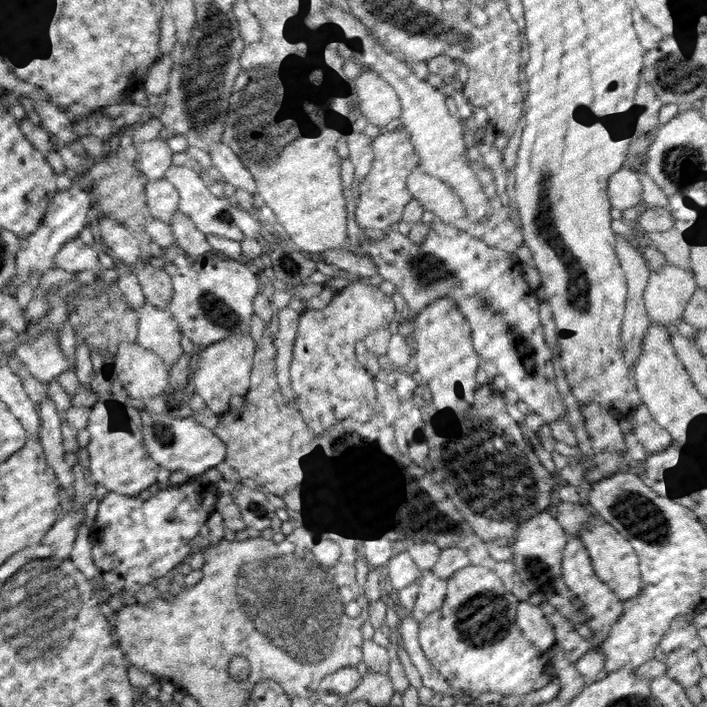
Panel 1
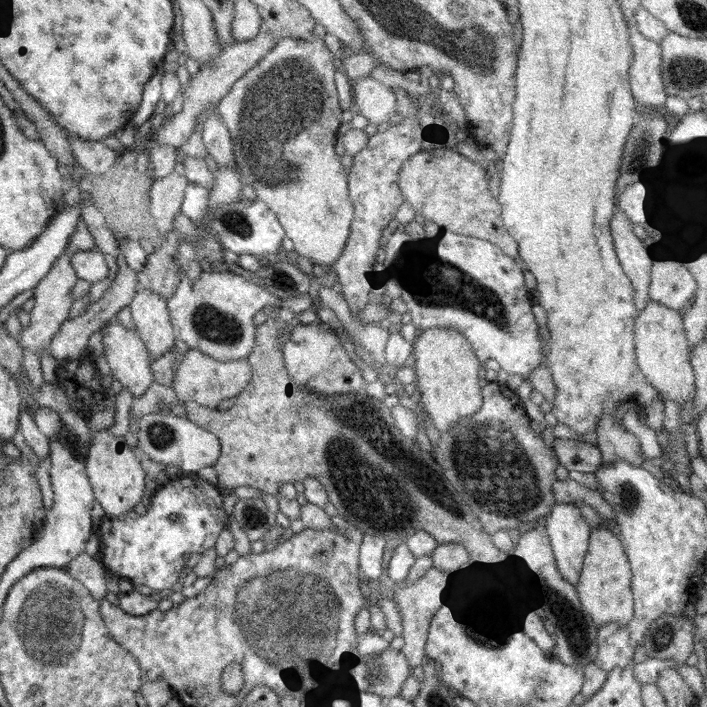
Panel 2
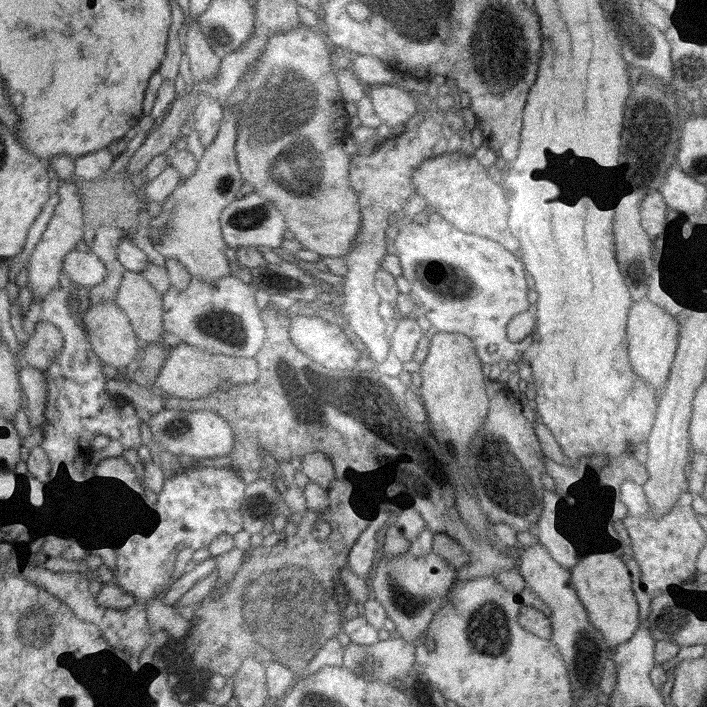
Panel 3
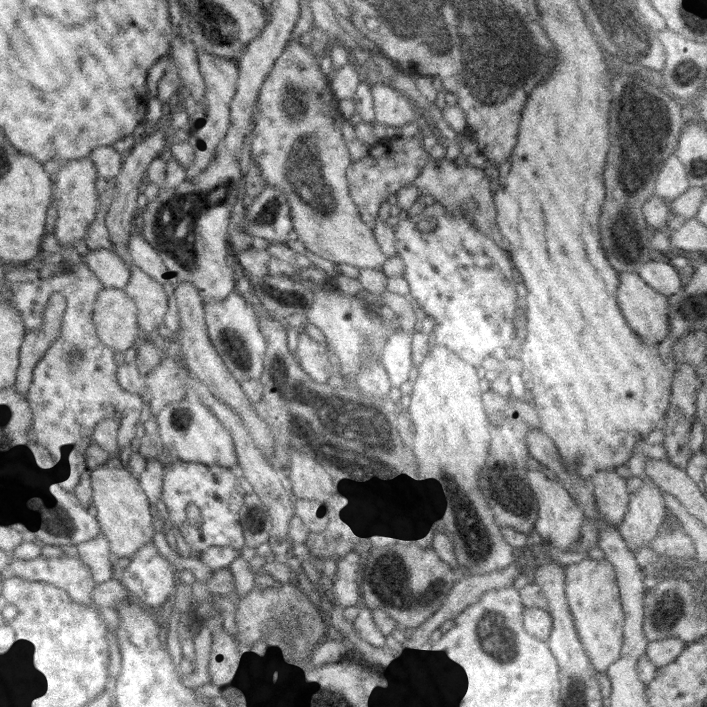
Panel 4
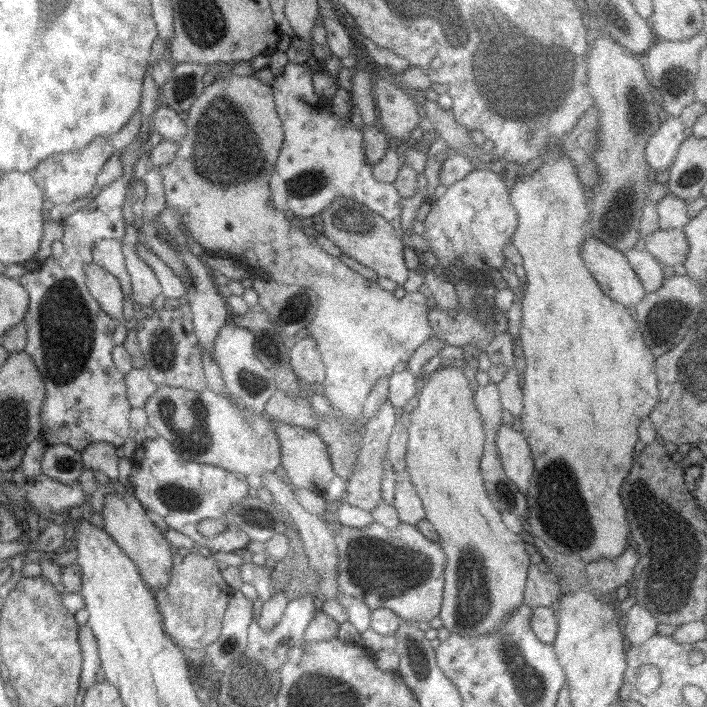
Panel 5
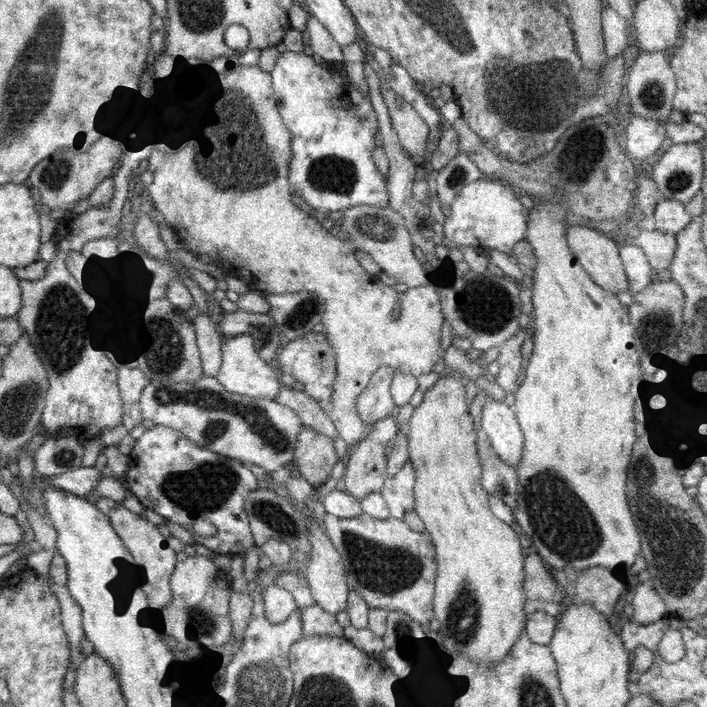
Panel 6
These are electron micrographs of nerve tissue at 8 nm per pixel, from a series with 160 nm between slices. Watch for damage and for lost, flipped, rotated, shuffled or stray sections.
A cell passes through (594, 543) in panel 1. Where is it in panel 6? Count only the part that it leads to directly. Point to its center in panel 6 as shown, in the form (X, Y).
(594, 664)

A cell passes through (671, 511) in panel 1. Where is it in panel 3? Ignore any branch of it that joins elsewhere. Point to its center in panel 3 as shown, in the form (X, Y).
(665, 549)

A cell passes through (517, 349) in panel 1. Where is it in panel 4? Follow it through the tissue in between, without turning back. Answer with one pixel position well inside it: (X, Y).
(461, 278)

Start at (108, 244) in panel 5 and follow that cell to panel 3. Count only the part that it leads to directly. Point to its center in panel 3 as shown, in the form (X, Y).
(83, 267)

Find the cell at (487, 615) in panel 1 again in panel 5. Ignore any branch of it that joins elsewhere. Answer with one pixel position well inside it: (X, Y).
(509, 682)

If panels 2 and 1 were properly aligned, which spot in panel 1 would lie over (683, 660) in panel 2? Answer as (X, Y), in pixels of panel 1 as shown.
(697, 642)

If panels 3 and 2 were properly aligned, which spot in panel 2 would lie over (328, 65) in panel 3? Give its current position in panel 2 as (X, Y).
(328, 64)

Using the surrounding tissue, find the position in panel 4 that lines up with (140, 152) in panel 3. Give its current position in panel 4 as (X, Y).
(144, 149)

